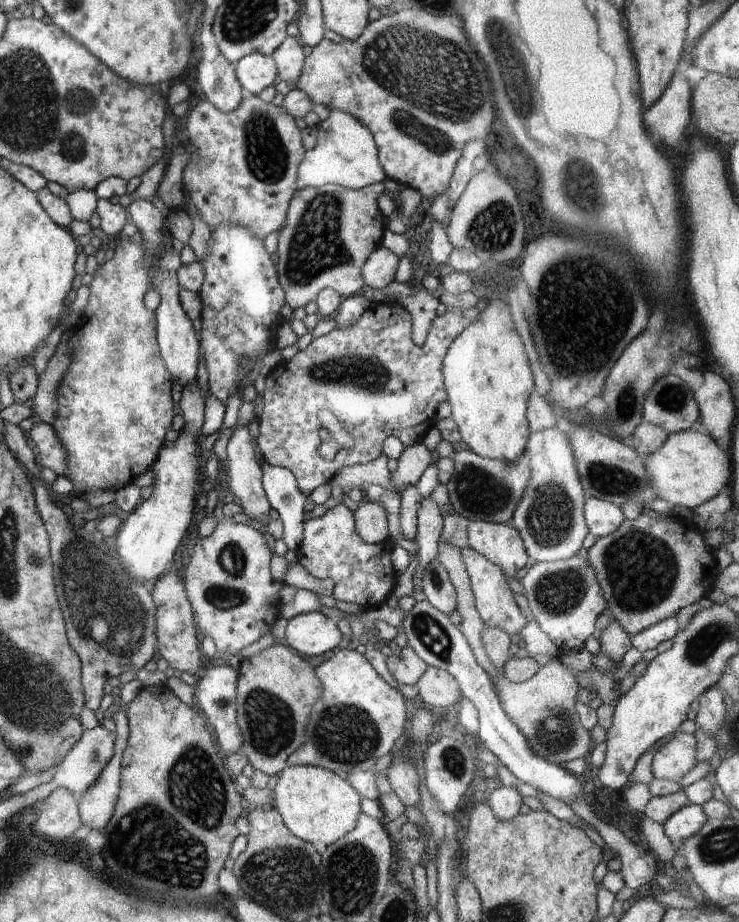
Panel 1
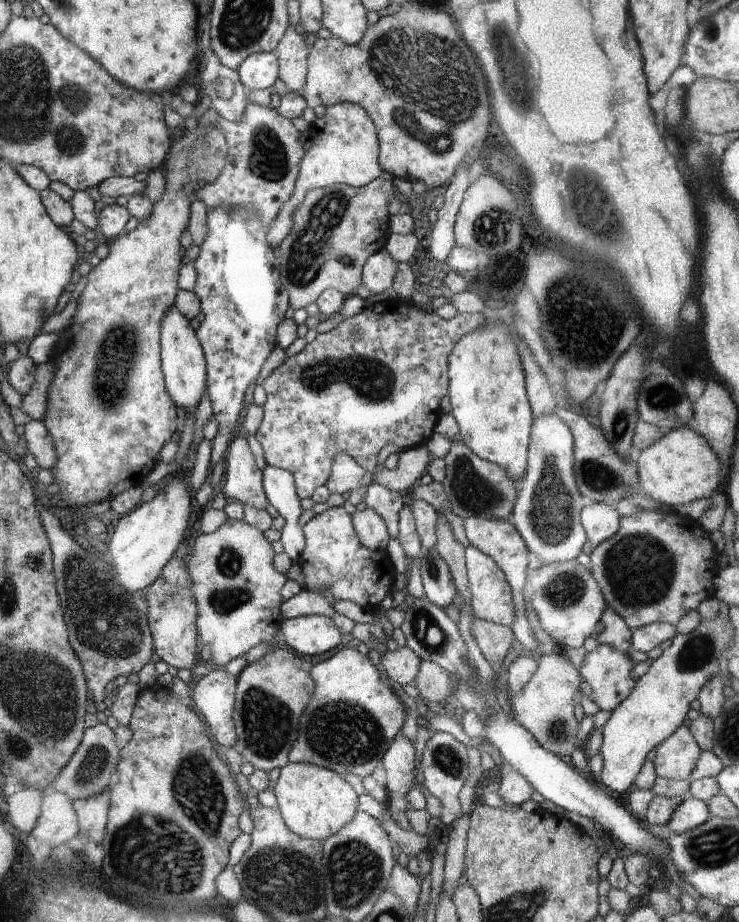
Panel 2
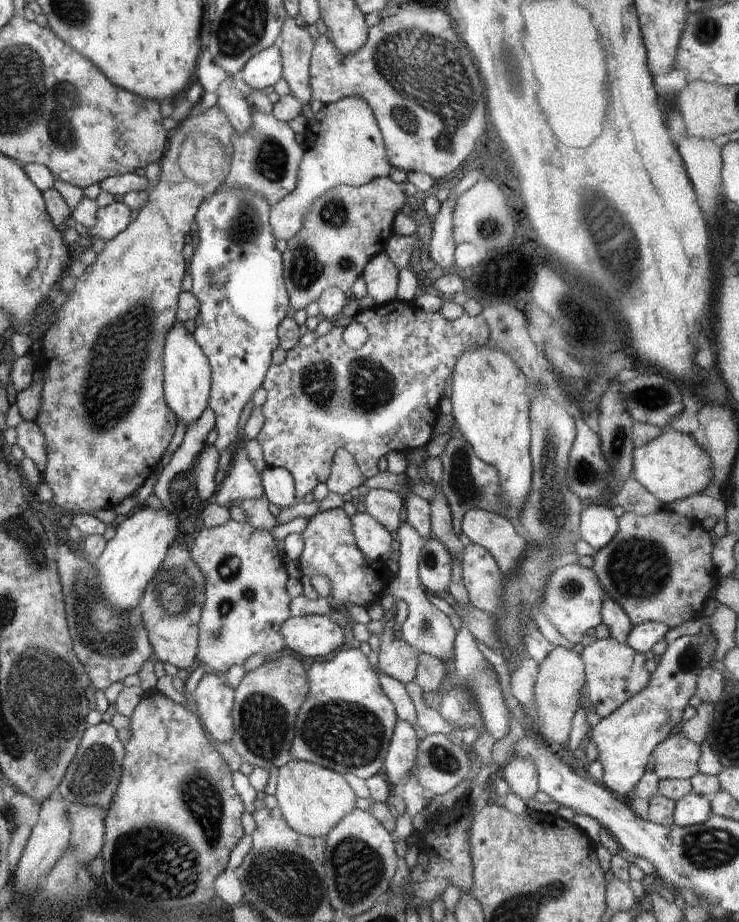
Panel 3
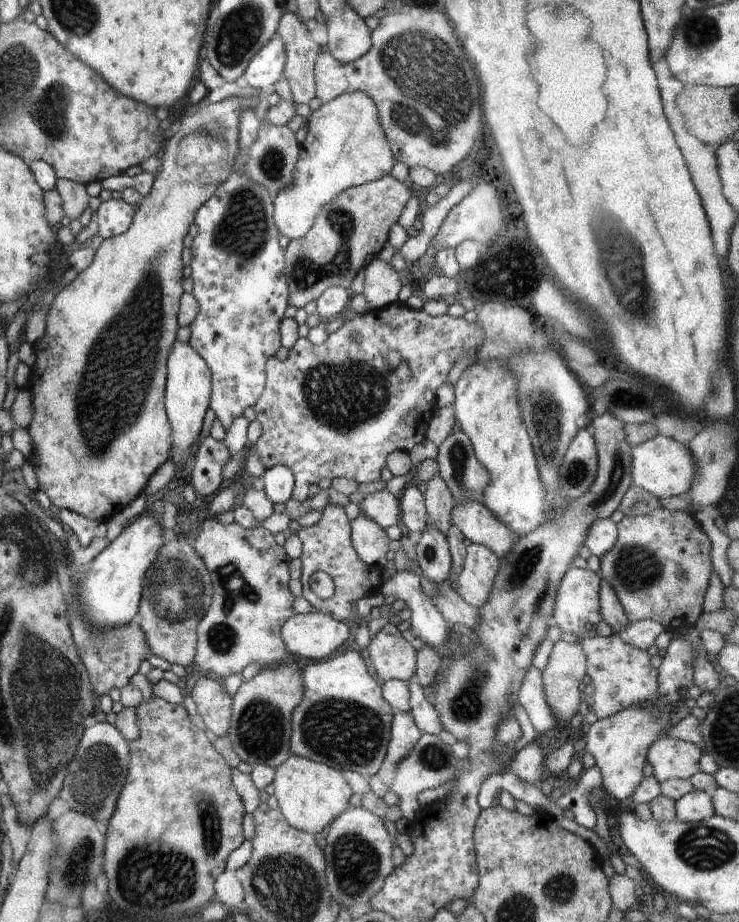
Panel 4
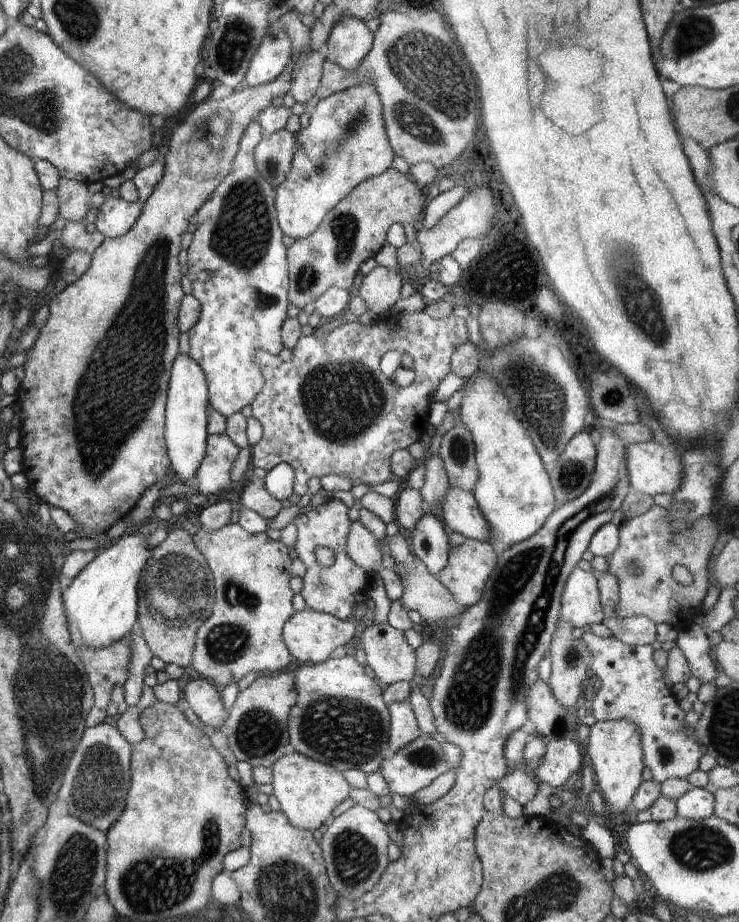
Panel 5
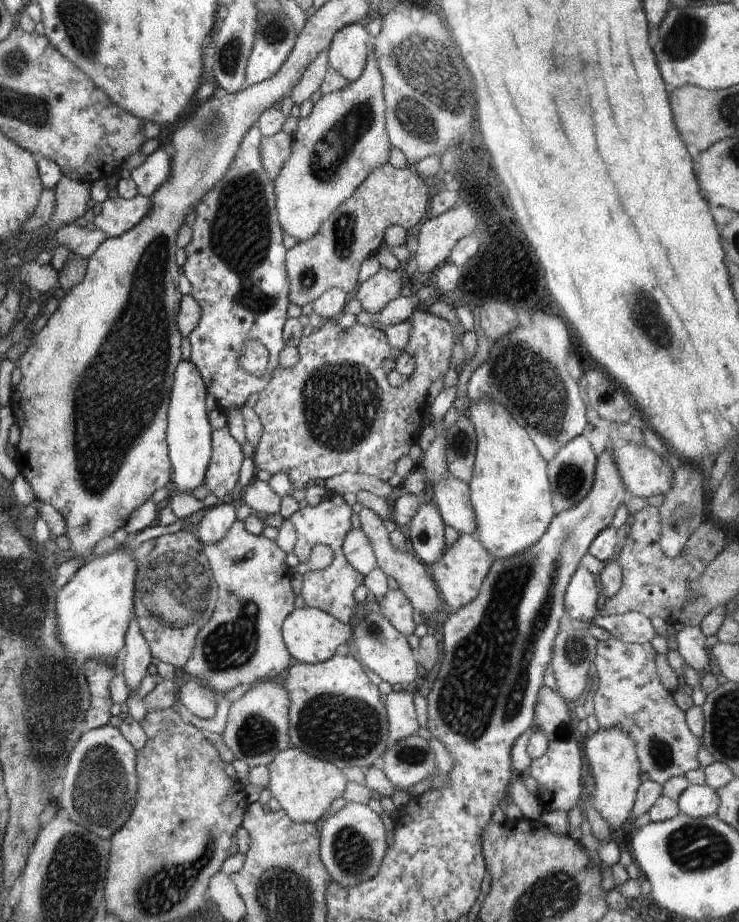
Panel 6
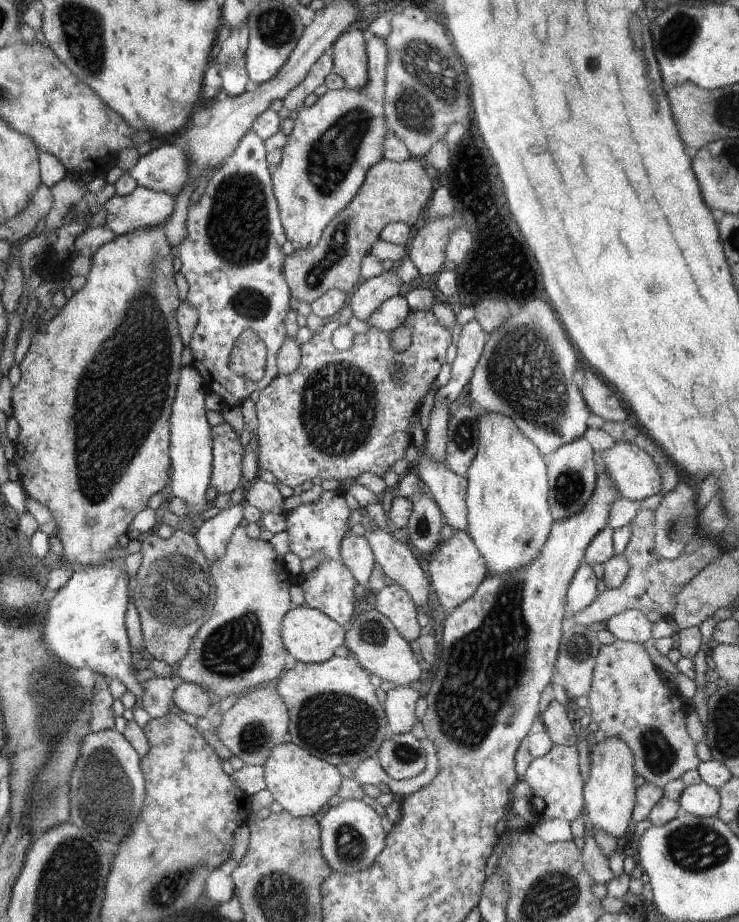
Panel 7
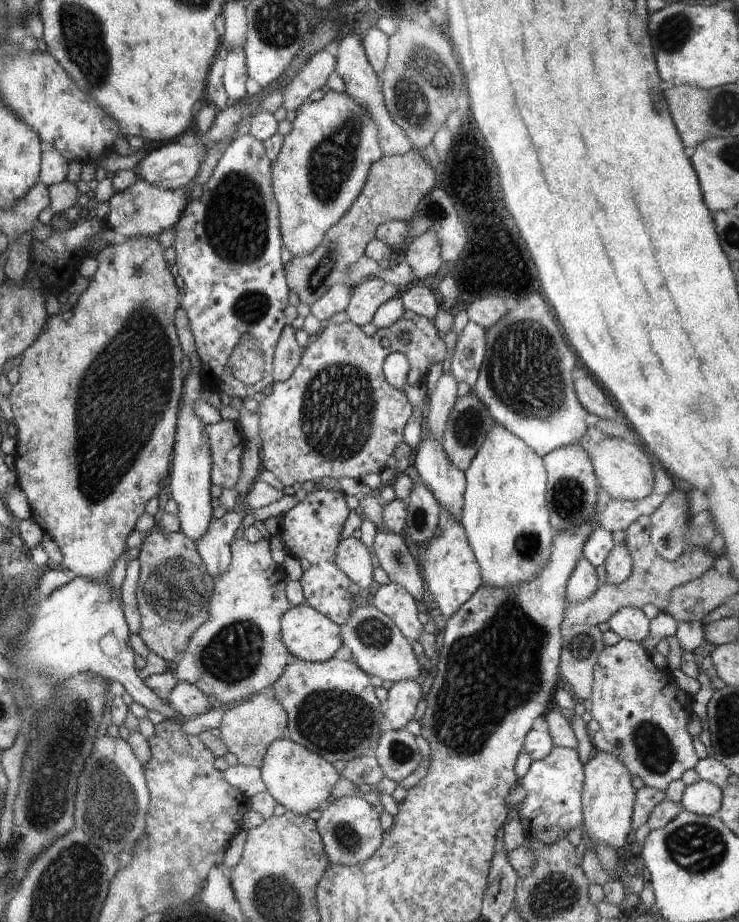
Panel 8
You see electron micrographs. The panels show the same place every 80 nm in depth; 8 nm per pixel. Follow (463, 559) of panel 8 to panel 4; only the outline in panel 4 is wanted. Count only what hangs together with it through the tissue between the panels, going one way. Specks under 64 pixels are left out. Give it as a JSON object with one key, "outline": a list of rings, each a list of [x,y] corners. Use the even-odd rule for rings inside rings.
{"outline":[[[466,542],[463,567],[456,578],[456,592],[472,606],[483,607],[491,595],[499,564],[499,558],[487,546]]]}

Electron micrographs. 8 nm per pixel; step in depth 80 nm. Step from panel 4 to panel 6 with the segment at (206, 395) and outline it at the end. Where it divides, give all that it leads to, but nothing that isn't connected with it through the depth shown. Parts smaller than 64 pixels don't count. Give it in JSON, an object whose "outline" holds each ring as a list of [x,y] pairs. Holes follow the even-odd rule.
{"outline":[[[181,360],[175,375],[167,410],[167,451],[172,463],[170,487],[175,492],[191,494],[204,482],[205,472],[211,457],[211,432],[204,402],[209,394],[200,376],[200,371],[190,361]]]}

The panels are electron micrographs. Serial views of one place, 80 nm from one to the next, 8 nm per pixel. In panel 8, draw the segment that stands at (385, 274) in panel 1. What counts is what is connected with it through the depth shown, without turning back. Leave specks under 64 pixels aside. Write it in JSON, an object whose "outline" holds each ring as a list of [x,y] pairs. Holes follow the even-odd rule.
{"outline":[[[380,277],[366,279],[352,288],[346,310],[348,320],[357,327],[373,322],[373,316],[382,304],[398,294],[398,286]]]}

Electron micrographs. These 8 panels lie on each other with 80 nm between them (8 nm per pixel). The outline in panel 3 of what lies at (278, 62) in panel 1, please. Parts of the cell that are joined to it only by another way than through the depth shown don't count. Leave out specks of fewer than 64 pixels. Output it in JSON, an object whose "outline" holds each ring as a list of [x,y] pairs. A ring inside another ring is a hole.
{"outline":[[[287,16],[275,44],[282,57],[282,78],[288,82],[291,95],[308,104],[311,99],[309,62],[314,39],[299,18]]]}

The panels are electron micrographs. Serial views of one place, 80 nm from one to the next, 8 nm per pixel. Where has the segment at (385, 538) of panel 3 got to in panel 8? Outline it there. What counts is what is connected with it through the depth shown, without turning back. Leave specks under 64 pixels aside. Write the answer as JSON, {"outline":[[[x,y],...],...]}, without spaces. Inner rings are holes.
{"outline":[[[352,535],[339,542],[335,565],[365,593],[372,584],[374,562],[366,545]]]}

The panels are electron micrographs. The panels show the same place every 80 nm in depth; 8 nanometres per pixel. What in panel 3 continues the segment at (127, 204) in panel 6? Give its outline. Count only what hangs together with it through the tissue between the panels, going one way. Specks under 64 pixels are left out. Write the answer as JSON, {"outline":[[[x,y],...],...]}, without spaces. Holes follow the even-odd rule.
{"outline":[[[112,203],[97,211],[97,223],[89,229],[92,239],[104,238],[112,240],[117,234],[124,232],[130,224],[131,210],[124,203]]]}

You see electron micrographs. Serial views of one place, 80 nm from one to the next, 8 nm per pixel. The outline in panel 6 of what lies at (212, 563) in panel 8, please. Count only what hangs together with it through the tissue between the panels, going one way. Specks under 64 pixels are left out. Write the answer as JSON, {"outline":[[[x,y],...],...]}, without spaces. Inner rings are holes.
{"outline":[[[225,500],[221,505],[207,508],[199,524],[198,540],[215,546],[228,534],[228,529],[234,524],[236,509]]]}

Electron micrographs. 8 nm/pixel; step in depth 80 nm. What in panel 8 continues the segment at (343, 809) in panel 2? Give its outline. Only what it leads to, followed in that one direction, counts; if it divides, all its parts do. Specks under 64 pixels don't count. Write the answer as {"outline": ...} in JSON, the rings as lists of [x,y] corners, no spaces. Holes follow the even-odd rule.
{"outline":[[[289,738],[272,742],[260,770],[267,791],[274,800],[297,815],[307,815],[310,810],[322,809],[327,803],[326,798],[331,795],[331,790],[341,777],[332,763]]]}

